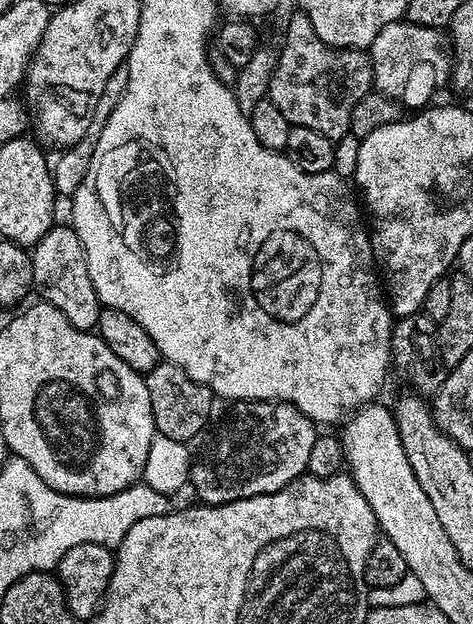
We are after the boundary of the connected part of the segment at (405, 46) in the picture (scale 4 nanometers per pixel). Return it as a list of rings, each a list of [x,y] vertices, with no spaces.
[[[407,19],[383,27],[367,49],[369,57],[373,60],[373,84],[376,92],[400,103],[407,102],[413,76],[420,68],[428,68],[433,80],[448,82],[451,77],[451,61],[447,56],[446,46],[445,49],[441,46],[441,36],[438,30],[416,25]]]

